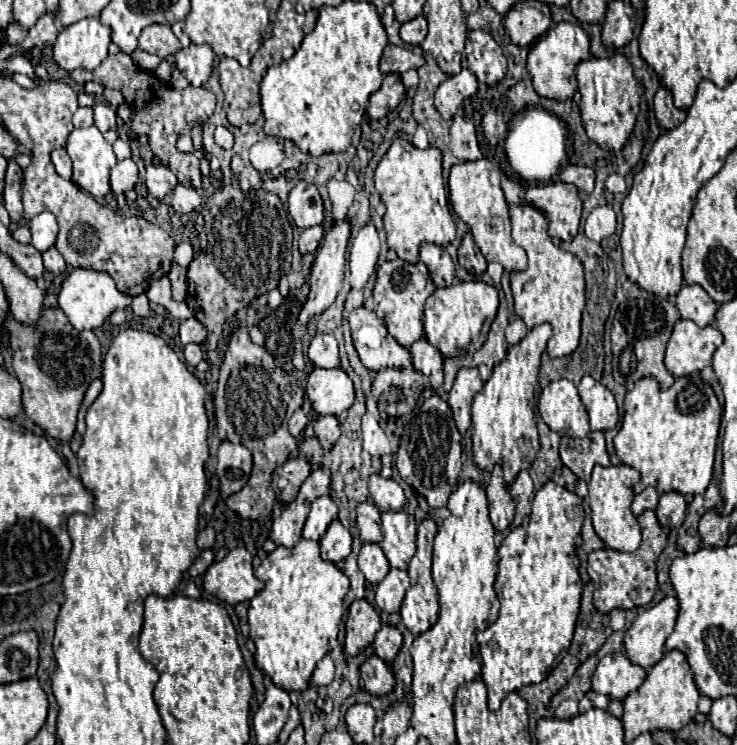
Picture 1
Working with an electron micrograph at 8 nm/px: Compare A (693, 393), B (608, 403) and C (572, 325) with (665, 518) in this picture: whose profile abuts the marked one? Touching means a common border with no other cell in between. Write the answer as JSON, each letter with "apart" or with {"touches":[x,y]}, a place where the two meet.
{"A":{"touches":[673,491]},"B":"apart","C":"apart"}

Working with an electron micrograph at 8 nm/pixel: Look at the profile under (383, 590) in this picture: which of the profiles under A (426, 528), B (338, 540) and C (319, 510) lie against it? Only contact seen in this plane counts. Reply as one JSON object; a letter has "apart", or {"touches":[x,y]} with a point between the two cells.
{"A":{"touches":[405,591]},"B":"apart","C":"apart"}

